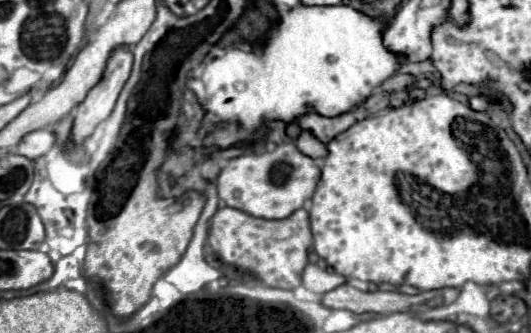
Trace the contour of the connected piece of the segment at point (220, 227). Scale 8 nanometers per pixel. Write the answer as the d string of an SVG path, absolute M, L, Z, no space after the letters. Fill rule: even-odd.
M219 207L209 219L209 249L217 255L221 263L243 269L269 287L295 289L301 285L301 275L307 265L307 255L311 247L311 227L307 209L297 209L285 219L269 221L251 217L233 207Z

